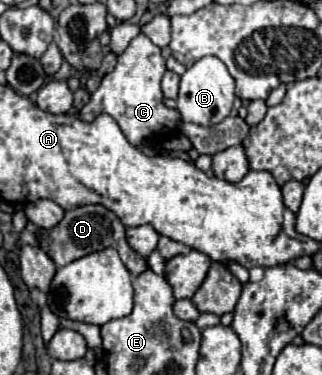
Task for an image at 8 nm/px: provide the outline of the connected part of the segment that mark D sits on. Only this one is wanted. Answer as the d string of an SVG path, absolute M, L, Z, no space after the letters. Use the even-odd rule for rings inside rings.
M80 205L74 209L64 211L64 217L58 225L54 225L52 229L38 229L38 241L40 247L54 259L54 263L58 267L68 265L70 261L76 261L84 255L94 253L96 249L104 249L104 247L114 247L120 253L122 263L126 265L126 269L132 275L142 273L142 269L148 267L146 259L138 253L134 253L134 249L130 249L128 241L126 241L126 227L122 225L120 217L116 213L112 213L110 209L106 209L104 205Z

